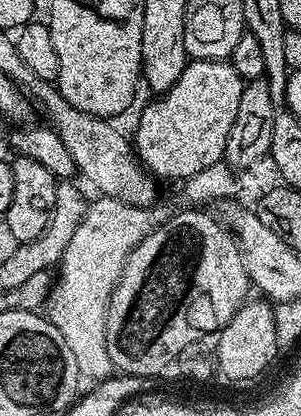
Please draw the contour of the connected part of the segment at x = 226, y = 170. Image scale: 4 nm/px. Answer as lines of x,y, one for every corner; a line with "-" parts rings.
225,160
202,169
183,182
182,195
163,196
149,207
128,205
116,198
97,196
87,206
75,236
68,243
44,307
50,323
60,330
68,349
76,357
81,380
101,381
113,374
114,366
107,351
107,309
123,267
132,249
151,232
162,228
172,217
191,207
233,200
239,191
237,172

